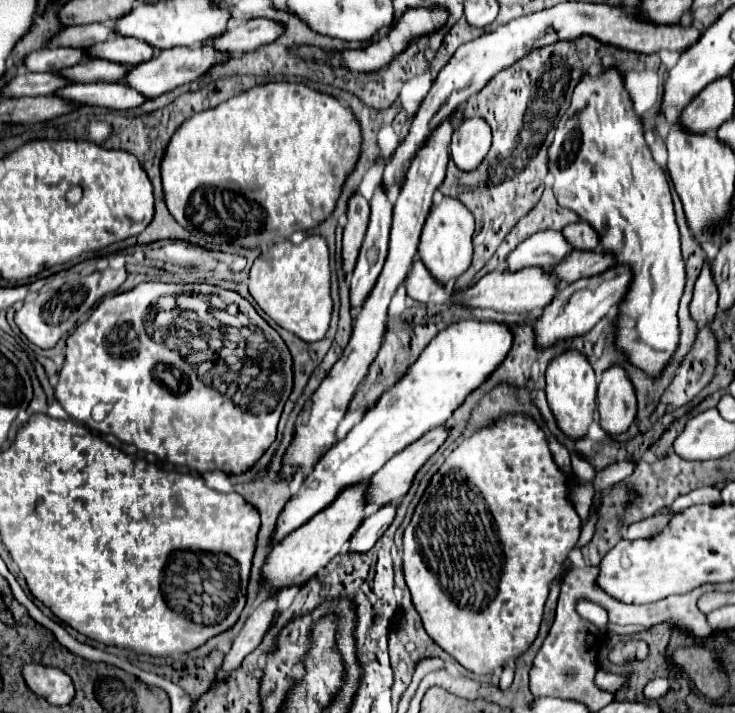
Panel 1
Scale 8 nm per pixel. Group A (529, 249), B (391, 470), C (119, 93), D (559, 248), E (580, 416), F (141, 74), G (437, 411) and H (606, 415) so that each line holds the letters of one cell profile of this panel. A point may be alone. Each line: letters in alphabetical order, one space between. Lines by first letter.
A D
B
C
E
F
G
H

